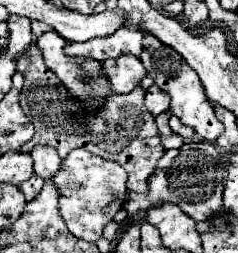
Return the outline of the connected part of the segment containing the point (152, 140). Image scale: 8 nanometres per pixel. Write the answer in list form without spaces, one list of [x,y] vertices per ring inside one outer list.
[[[139,85],[135,91],[117,95],[113,93],[107,103],[103,103],[103,111],[87,115],[81,103],[71,97],[71,111],[63,115],[63,119],[55,119],[55,123],[47,123],[47,127],[35,127],[35,135],[31,141],[27,141],[21,151],[29,153],[35,145],[51,145],[57,149],[57,153],[65,159],[69,151],[83,147],[93,155],[117,161],[129,175],[127,189],[135,193],[147,191],[147,177],[155,171],[157,161],[163,157],[165,147],[161,145],[159,131],[155,127],[155,117],[147,111],[145,103],[145,89]]]

